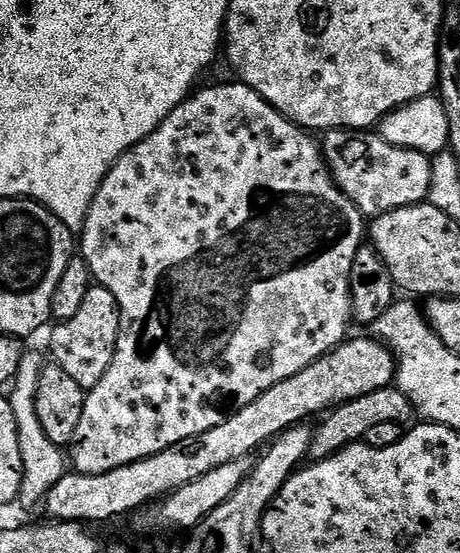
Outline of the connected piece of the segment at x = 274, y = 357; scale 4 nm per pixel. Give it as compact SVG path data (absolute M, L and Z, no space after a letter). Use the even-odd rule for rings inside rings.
M240 80L232 81L227 83L226 86L209 86L206 90L198 89L196 92L190 93L189 97L180 106L177 106L161 121L155 133L149 135L149 137L142 140L139 144L135 144L114 164L111 172L107 172L107 176L103 180L103 184L91 204L91 208L87 212L87 220L79 234L79 254L80 257L84 258L87 265L89 265L89 273L92 281L98 286L107 288L107 292L111 292L111 296L115 296L115 300L121 309L121 319L119 320L117 351L111 360L111 368L107 368L103 380L99 380L99 384L95 384L95 388L86 393L85 403L83 404L83 416L79 416L79 428L75 428L75 436L71 443L71 451L73 450L73 458L71 454L71 466L78 474L111 472L115 468L123 468L123 464L135 464L135 460L150 458L167 448L179 446L188 443L190 440L200 438L202 434L207 433L211 428L223 424L223 420L227 416L225 405L228 402L233 402L231 404L233 410L247 408L247 404L251 404L256 398L263 396L263 392L267 392L267 388L271 388L275 384L287 380L287 376L295 376L295 372L303 372L303 368L307 368L307 364L319 360L324 354L331 352L336 346L341 345L342 342L346 341L347 335L350 333L350 331L348 332L349 322L352 323L354 317L353 301L351 300L349 285L351 284L351 272L355 264L355 256L367 238L367 219L364 214L359 212L356 204L335 184L332 174L329 173L329 165L325 163L325 155L319 145L318 139L310 131L296 126L290 118L285 118L281 115L266 98L259 96L259 92L255 92Z

